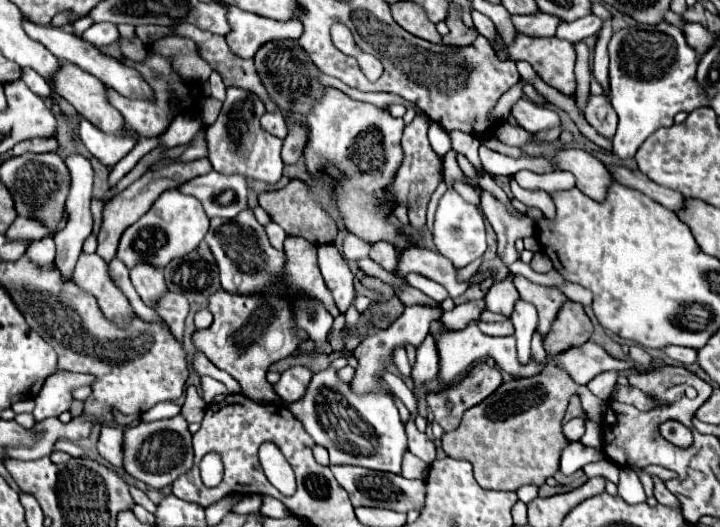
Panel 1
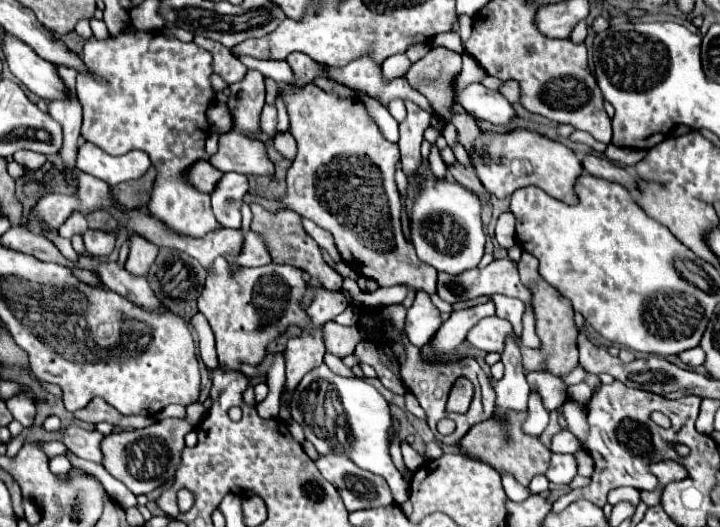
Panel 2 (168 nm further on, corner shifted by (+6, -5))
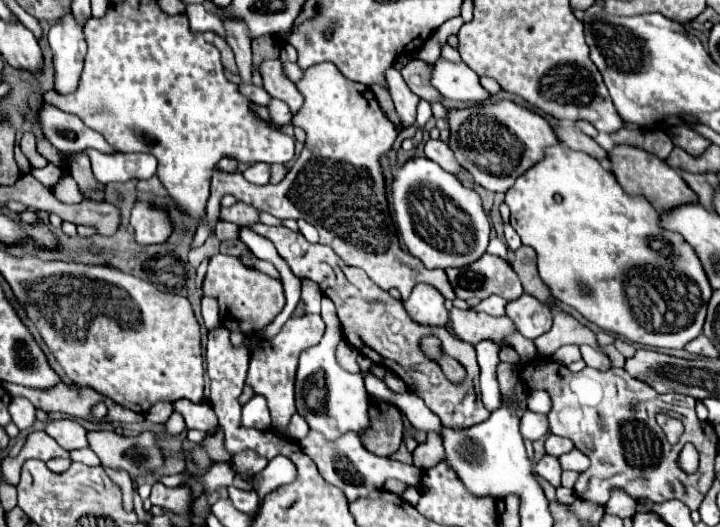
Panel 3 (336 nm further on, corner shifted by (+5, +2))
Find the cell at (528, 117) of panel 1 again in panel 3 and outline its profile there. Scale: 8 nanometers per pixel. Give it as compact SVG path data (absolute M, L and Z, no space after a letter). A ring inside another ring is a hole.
M443 57L435 63L431 83L443 97L463 103L487 103L491 97L479 83L477 73L473 73L465 63L451 63Z

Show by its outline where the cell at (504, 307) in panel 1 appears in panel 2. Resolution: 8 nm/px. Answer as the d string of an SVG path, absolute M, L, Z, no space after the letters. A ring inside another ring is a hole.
M492 296L494 304L496 304L496 316L508 320L512 326L514 326L514 332L516 336L520 336L522 332L522 314L526 310L524 302L520 302L518 298L508 298L508 296Z

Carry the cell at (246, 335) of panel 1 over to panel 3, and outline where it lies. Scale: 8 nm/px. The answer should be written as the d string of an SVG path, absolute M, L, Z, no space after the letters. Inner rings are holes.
M213 255L207 265L207 273L201 285L203 297L215 297L221 307L221 325L231 333L253 335L263 331L285 307L285 293L279 279L269 277L263 271L245 267L239 257Z

